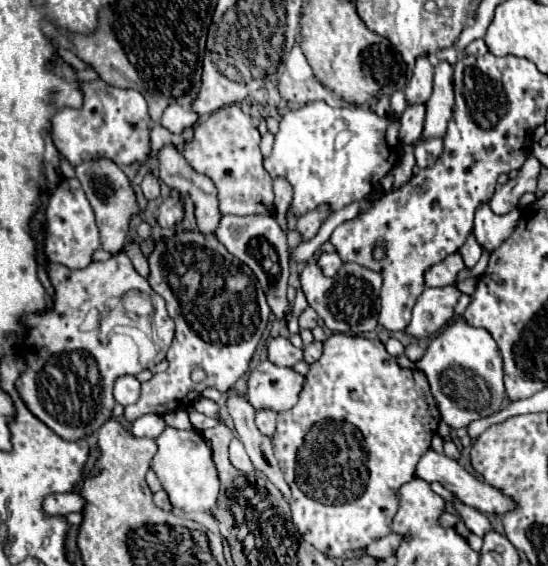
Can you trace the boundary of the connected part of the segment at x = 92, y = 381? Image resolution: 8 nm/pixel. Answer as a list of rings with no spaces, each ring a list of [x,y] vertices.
[[[125,252],[115,254],[107,262],[93,262],[83,270],[69,270],[63,264],[49,264],[49,276],[55,288],[55,304],[41,316],[27,316],[29,324],[27,346],[35,352],[37,360],[27,360],[27,370],[17,380],[17,390],[29,406],[29,410],[45,422],[63,440],[81,440],[93,436],[113,414],[115,398],[113,384],[119,376],[137,376],[143,366],[137,360],[135,346],[127,344],[127,338],[111,338],[109,344],[101,344],[97,334],[79,332],[79,324],[91,308],[103,308],[109,298],[123,296],[129,290],[139,290],[151,296],[155,314],[153,326],[159,338],[159,358],[165,358],[167,348],[173,342],[175,324],[165,310],[165,300],[153,292],[149,282],[137,274]]]

